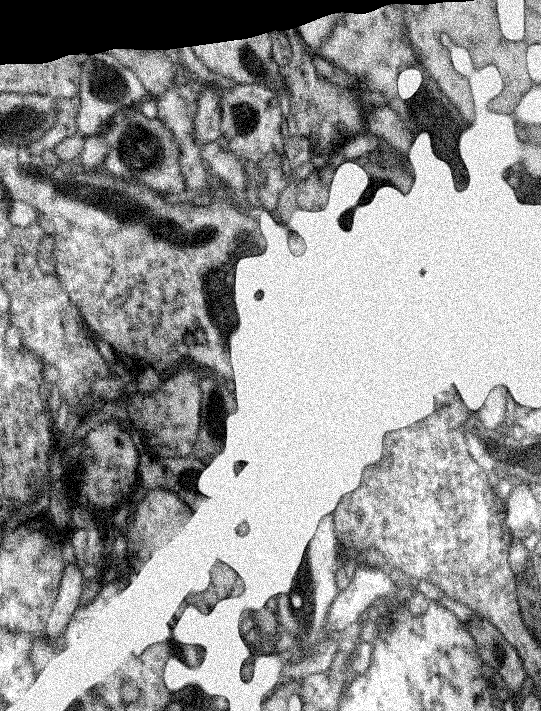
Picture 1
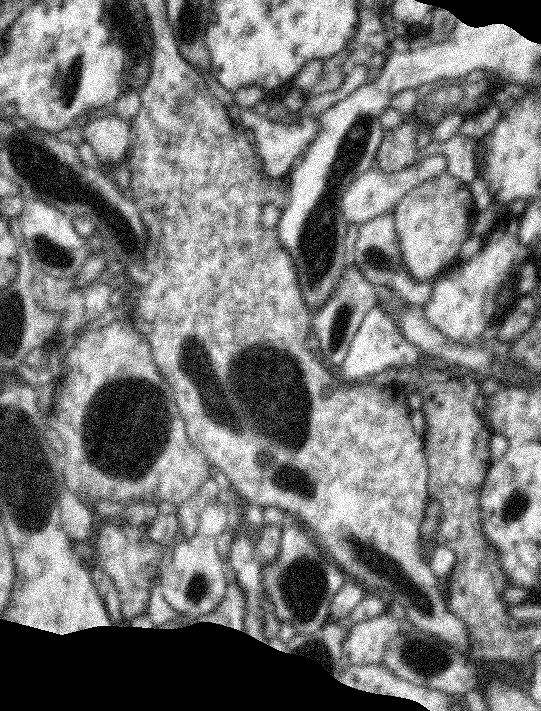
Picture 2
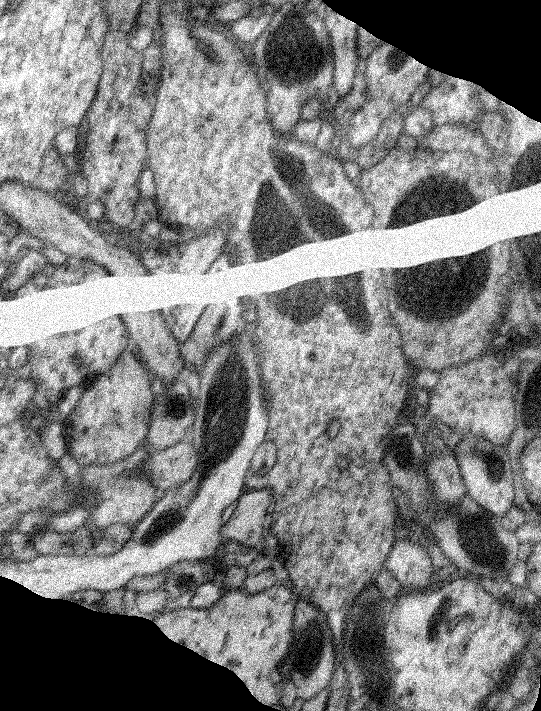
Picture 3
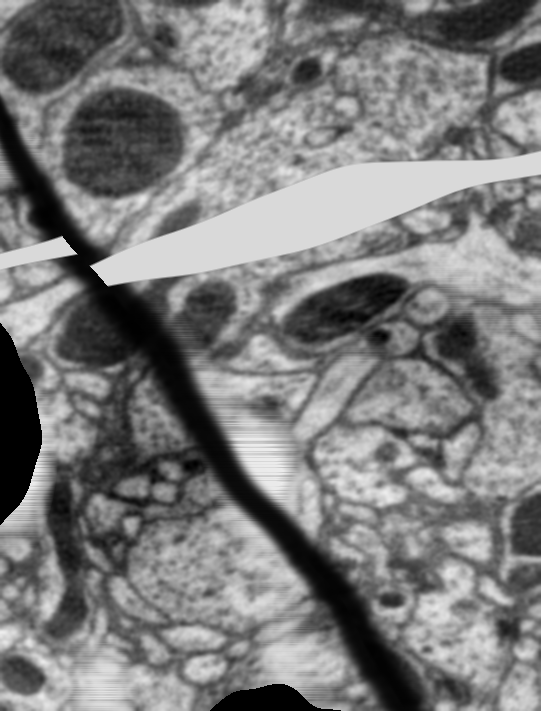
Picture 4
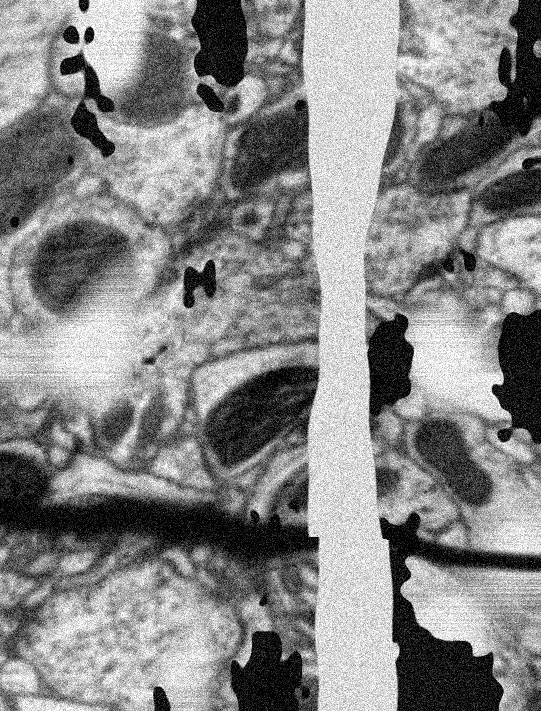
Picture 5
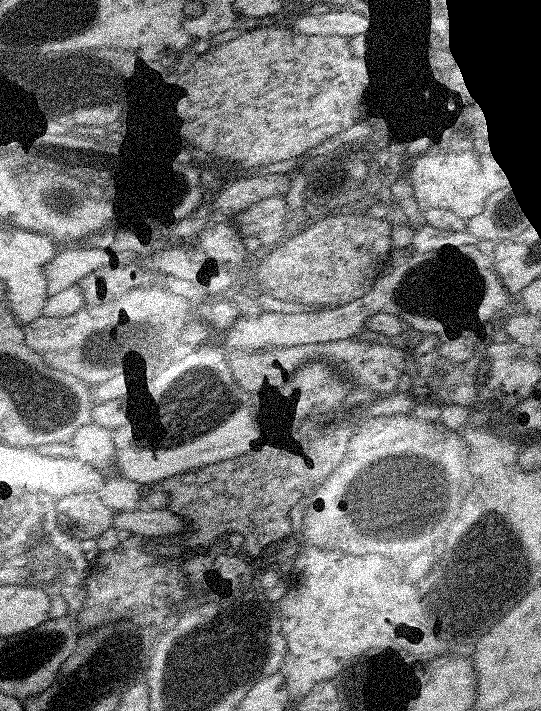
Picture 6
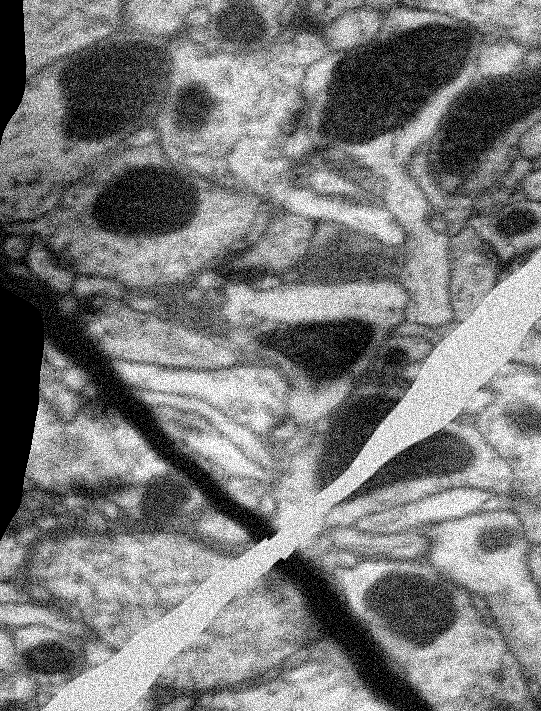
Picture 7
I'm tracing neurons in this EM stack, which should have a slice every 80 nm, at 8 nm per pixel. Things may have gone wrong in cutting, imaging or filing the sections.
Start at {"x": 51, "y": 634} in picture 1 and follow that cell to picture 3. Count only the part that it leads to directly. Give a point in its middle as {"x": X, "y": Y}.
{"x": 15, "y": 396}

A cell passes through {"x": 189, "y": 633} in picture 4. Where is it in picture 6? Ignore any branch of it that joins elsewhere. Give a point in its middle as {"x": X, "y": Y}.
{"x": 348, "y": 24}

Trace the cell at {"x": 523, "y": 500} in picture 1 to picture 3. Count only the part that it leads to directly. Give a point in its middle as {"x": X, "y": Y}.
{"x": 408, "y": 563}

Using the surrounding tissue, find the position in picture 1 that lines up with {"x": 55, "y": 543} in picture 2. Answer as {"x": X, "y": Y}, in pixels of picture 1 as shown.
{"x": 388, "y": 88}

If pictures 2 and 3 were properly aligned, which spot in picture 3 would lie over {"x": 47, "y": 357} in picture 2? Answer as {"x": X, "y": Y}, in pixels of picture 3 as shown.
{"x": 508, "y": 350}

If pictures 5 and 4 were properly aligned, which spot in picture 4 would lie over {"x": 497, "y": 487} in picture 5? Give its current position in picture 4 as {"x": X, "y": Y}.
{"x": 516, "y": 384}

